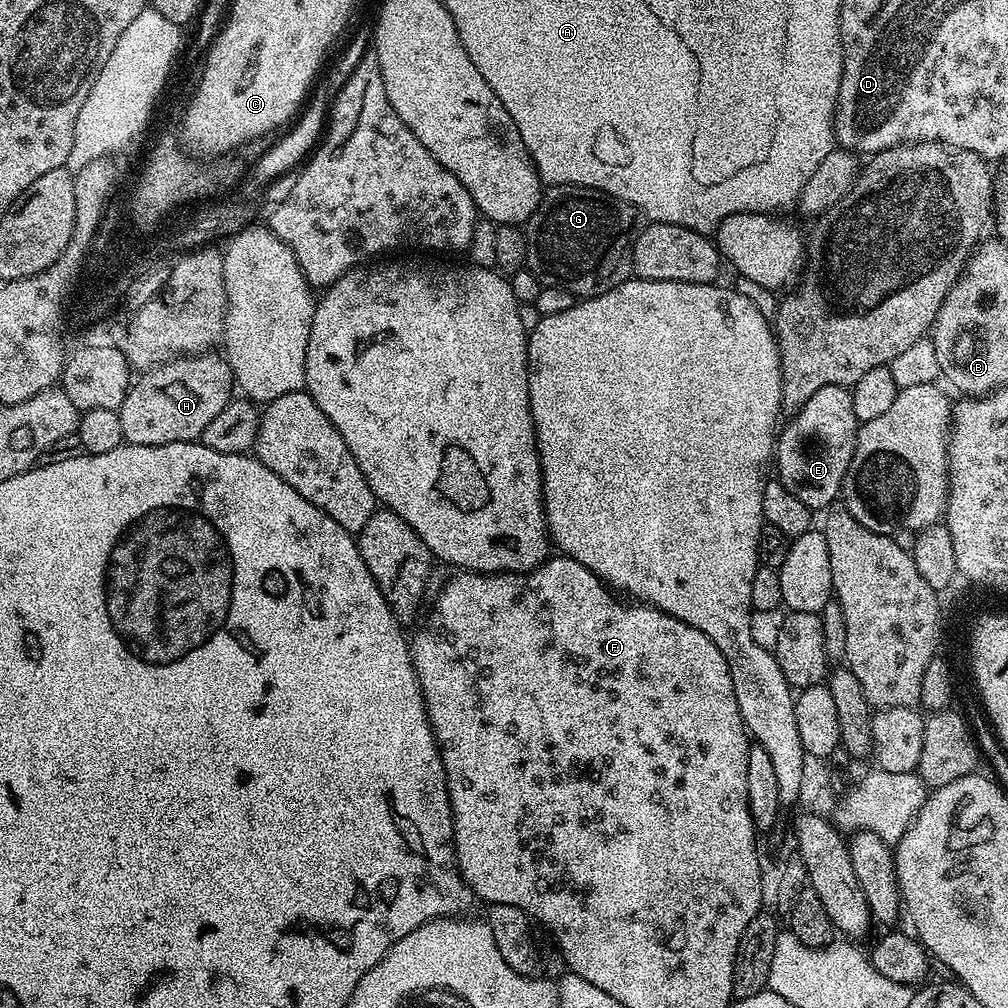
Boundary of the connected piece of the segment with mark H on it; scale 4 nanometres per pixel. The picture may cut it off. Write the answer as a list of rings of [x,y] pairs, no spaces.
[[[185,354],[181,356],[179,360],[170,361],[169,364],[159,364],[156,368],[147,369],[147,371],[141,375],[144,377],[142,377],[141,380],[139,377],[139,379],[129,387],[126,398],[122,402],[122,406],[118,409],[120,417],[122,418],[122,434],[127,443],[137,444],[138,446],[158,446],[159,444],[169,444],[170,442],[186,442],[187,440],[193,442],[199,441],[202,430],[206,430],[206,425],[208,425],[220,411],[226,410],[226,406],[234,398],[234,381],[227,359],[220,354],[217,354],[217,356],[212,355],[216,354]]]

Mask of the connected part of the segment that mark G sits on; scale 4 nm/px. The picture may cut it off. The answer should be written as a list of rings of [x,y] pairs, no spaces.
[[[558,184],[549,187],[540,197],[538,210],[534,210],[534,214],[527,220],[526,227],[523,229],[523,234],[526,238],[526,268],[537,276],[542,285],[558,286],[562,290],[571,292],[573,297],[603,297],[605,292],[619,289],[620,285],[625,283],[633,275],[632,244],[636,240],[636,233],[638,231],[636,219],[638,219],[638,213],[634,205],[628,204],[624,200],[615,200],[613,196],[608,196],[604,192],[598,192],[595,188],[579,188],[578,186],[570,186],[569,184]]]

